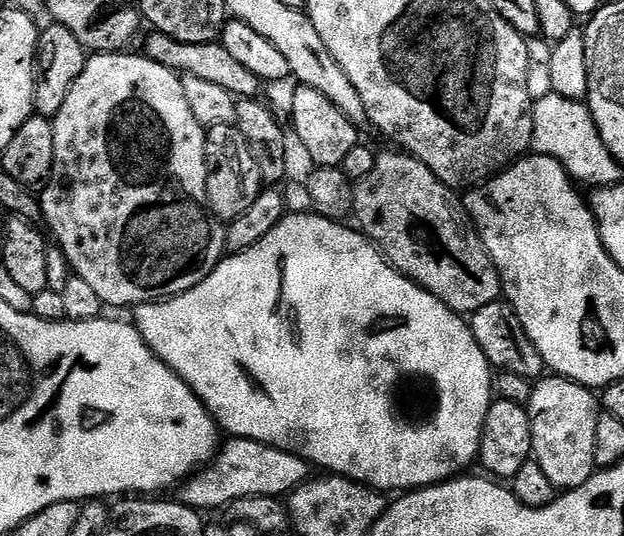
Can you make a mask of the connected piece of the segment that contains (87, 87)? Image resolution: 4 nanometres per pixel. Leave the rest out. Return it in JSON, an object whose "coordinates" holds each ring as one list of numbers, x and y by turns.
{"coordinates":[[135,52,92,53,88,57,81,76,77,76,77,84,69,88,69,96,65,96,65,104,61,104,61,112,57,112,53,120,55,163,50,182,41,190,41,218,42,221,47,221,46,229,55,233,54,241,63,250,74,277,87,281,108,307,134,308,145,302,162,302,165,298,176,298,178,294,189,292,189,288,201,284,205,276,209,276,219,267,227,250,224,223,211,213,207,205,207,130,197,120,197,116,193,116,193,111,185,100,183,79,169,68,149,60,142,53,131,53]]}

